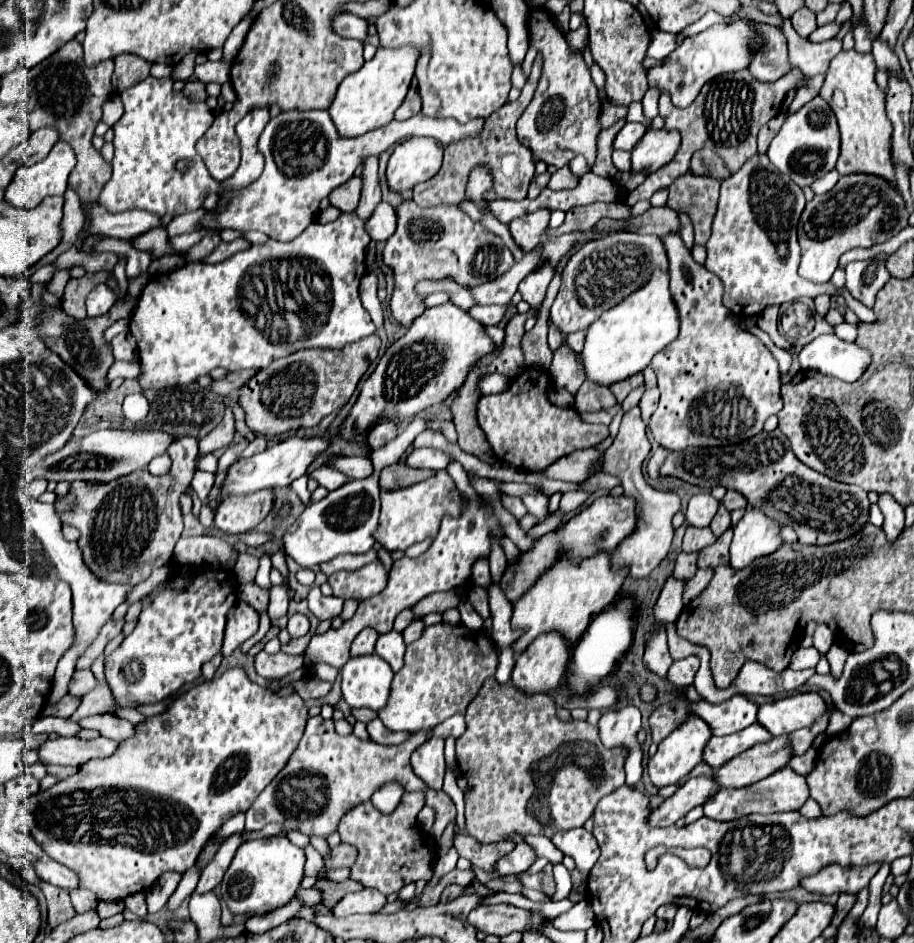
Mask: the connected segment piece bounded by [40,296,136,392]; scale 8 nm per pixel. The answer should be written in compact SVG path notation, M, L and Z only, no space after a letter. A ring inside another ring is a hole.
M126 296L124 302L116 302L112 306L112 310L100 318L86 318L82 322L76 322L74 318L70 318L64 310L48 310L48 314L44 314L42 324L40 324L40 338L44 340L44 344L56 352L70 368L74 368L78 372L80 378L84 378L84 382L88 382L88 386L92 390L104 392L108 386L106 374L114 362L112 356L112 346L104 340L104 332L108 326L112 326L116 320L120 318L130 318L132 310L136 308L136 300L132 302L130 296Z

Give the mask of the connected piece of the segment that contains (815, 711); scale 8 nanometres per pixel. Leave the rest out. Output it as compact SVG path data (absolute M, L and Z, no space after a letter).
M816 692L792 694L768 704L758 706L758 722L772 734L790 734L794 730L806 728L814 718L822 716L826 710L824 700Z

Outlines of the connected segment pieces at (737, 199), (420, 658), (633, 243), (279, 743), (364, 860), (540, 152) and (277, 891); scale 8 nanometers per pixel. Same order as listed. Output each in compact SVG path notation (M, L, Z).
M754 154L736 174L722 182L712 236L706 244L706 268L724 284L722 304L738 318L752 318L768 306L780 306L802 296L841 295L860 321L876 321L873 310L854 299L847 289L836 288L832 282L812 284L798 276L800 246L796 240L796 224L804 206L802 188L786 174L780 174L766 154Z
M464 624L428 626L420 640L406 648L404 668L394 674L390 698L378 718L388 730L410 732L424 726L436 726L454 714L462 714L470 700L478 694L484 678L494 676L498 664L494 642L484 630L472 632Z
M610 234L596 242L588 242L568 260L560 292L552 304L550 318L562 332L586 330L602 312L622 302L628 294L638 290L654 268L668 270L664 244L658 238L642 234Z
M230 668L220 678L206 680L206 682L190 688L188 692L184 692L178 700L172 702L168 712L148 718L144 724L138 724L136 734L132 738L124 740L112 758L88 762L88 766L84 770L78 770L74 776L56 782L50 790L38 792L36 796L32 796L28 802L34 808L34 822L36 822L34 824L34 840L44 848L44 852L50 858L54 858L56 862L74 870L80 876L82 888L92 890L98 896L98 900L106 900L106 902L124 900L130 894L150 888L152 882L164 872L184 874L196 862L196 858L200 856L200 850L214 836L214 832L234 814L248 810L252 806L252 802L256 800L256 796L278 776L278 772L286 766L292 752L296 750L296 746L304 734L306 722L308 722L308 708L298 694L278 696L278 694L270 692L268 688L262 688L262 686L250 682L242 668Z
M404 792L392 814L378 812L370 800L346 812L338 824L338 834L344 844L358 850L358 858L350 866L350 880L360 882L366 888L376 888L386 896L396 894L406 884L418 880L430 882L434 876L432 862L436 860L436 842L428 834L422 834L418 826L416 816L424 806L424 792Z
M546 10L530 14L528 22L530 44L544 56L544 72L538 82L536 94L516 124L516 136L520 144L530 148L534 162L546 162L548 166L562 168L574 156L582 154L592 166L596 158L596 138L600 134L600 108L602 102L596 94L596 86L590 78L590 70L580 54L572 54L564 34L556 28L552 16Z
M284 834L274 838L258 838L244 842L220 884L222 900L232 914L272 912L290 902L304 878L304 850L294 846Z

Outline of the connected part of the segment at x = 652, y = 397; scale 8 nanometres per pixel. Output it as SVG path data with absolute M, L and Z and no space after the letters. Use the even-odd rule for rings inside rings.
M658 388L646 390L644 396L642 396L642 400L640 400L640 410L642 410L642 420L644 422L648 422L648 418L656 410L656 406L658 406Z

